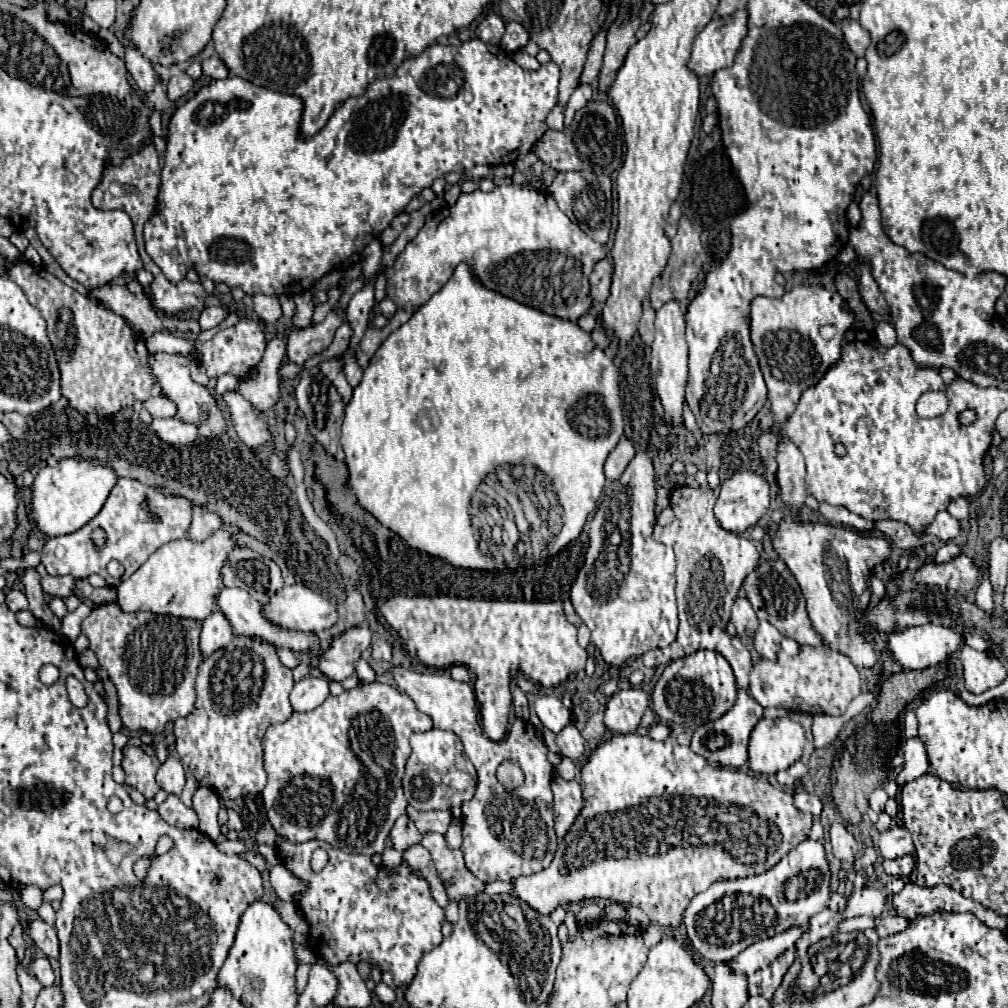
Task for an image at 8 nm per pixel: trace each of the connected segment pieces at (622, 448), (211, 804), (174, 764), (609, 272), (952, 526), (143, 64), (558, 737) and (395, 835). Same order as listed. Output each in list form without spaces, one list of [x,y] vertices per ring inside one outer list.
[[[621,438],[621,442],[615,446],[615,450],[609,454],[609,458],[605,462],[605,476],[607,476],[607,480],[617,480],[625,472],[627,464],[629,464],[629,460],[633,456],[635,456],[633,442],[627,440],[627,438]]]
[[[199,786],[193,796],[193,808],[199,816],[199,830],[207,834],[211,840],[217,840],[219,836],[219,824],[217,824],[217,812],[221,808],[221,800],[213,788]]]
[[[169,756],[167,762],[161,764],[161,768],[157,772],[157,784],[167,794],[179,796],[183,792],[183,788],[185,788],[185,770],[183,770],[183,766],[177,758]]]
[[[605,258],[595,264],[595,270],[591,274],[591,296],[599,302],[605,302],[611,290],[611,276],[613,276],[613,264]]]
[[[939,512],[935,516],[935,520],[927,526],[927,534],[933,534],[937,536],[939,540],[951,540],[951,538],[957,538],[961,532],[961,526],[959,526],[959,520],[955,520],[949,512]]]
[[[125,46],[125,64],[127,64],[127,70],[133,76],[135,84],[139,86],[139,90],[151,92],[153,86],[157,84],[151,62],[145,56],[141,56],[139,50],[135,50],[131,46]]]
[[[567,724],[561,732],[557,732],[555,734],[555,742],[557,742],[561,754],[567,756],[567,758],[571,758],[573,762],[577,762],[579,758],[583,758],[585,740],[583,740],[581,732],[573,724]]]
[[[403,814],[403,816],[397,818],[397,822],[395,822],[395,826],[393,826],[389,838],[393,840],[393,848],[399,850],[399,852],[403,852],[403,850],[407,850],[409,846],[417,844],[417,842],[421,840],[421,834],[417,832],[415,824],[411,822],[411,818],[409,818],[407,814]]]

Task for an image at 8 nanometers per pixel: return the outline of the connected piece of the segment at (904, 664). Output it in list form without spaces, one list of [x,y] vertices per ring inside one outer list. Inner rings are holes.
[[[925,624],[893,632],[887,640],[887,654],[903,670],[919,670],[943,662],[959,644],[961,636],[953,628]]]

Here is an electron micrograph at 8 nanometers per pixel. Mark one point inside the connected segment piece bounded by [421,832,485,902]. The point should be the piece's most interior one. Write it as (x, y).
(459, 881)

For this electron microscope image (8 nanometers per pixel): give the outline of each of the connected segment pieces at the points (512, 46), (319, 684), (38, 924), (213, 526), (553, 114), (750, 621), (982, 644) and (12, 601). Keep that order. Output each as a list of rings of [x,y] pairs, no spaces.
[[[507,22],[505,34],[501,38],[501,48],[507,50],[507,52],[515,52],[515,50],[523,48],[527,42],[529,42],[527,30],[517,22]]]
[[[309,676],[295,682],[291,690],[291,706],[297,712],[307,712],[321,706],[327,696],[329,696],[329,682],[325,678]]]
[[[35,920],[27,926],[27,934],[47,958],[59,958],[59,938],[53,926],[47,926],[43,920]]]
[[[195,506],[193,508],[193,522],[189,528],[189,538],[191,540],[205,540],[207,536],[211,536],[211,532],[219,530],[223,526],[221,516],[213,510],[209,510],[207,506]]]
[[[557,104],[557,106],[549,112],[549,116],[547,116],[547,124],[549,124],[549,128],[555,128],[555,130],[563,128],[563,118],[565,118],[565,114],[563,114],[563,106]]]
[[[739,596],[735,600],[733,610],[731,610],[731,622],[735,624],[739,636],[747,636],[747,638],[753,636],[757,628],[757,614],[745,596]]]
[[[966,631],[963,633],[963,639],[967,646],[971,646],[971,648],[975,648],[975,650],[987,650],[987,642],[985,642],[980,635]]]
[[[9,590],[7,592],[7,606],[17,612],[17,610],[29,610],[29,602],[27,602],[27,596],[19,590]]]

